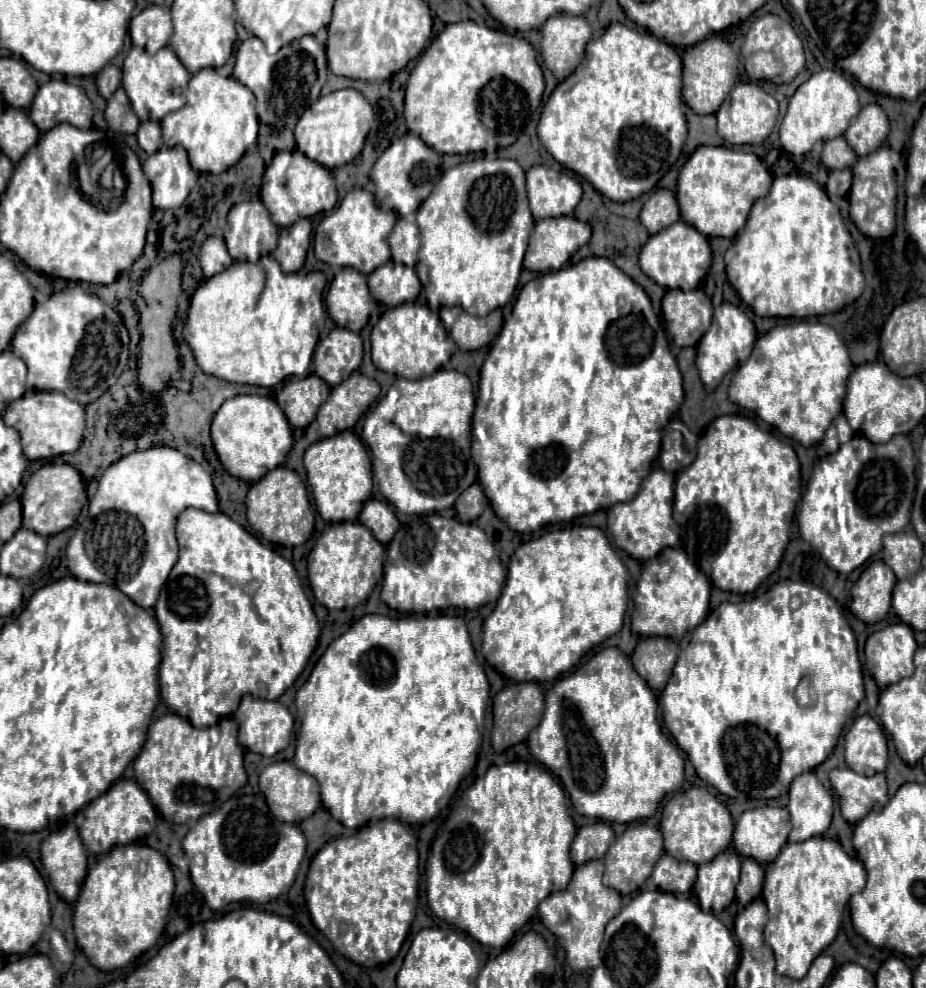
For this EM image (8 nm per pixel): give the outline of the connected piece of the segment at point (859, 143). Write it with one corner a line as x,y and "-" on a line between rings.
868,104
850,122
844,138
856,150
858,156
864,156
882,146
882,142
888,136
888,130
890,126
886,112
878,104

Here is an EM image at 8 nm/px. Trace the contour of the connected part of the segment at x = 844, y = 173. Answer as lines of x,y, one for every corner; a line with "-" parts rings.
836,170
836,172
830,172
830,180
826,184
826,190
830,194
836,194
836,196
844,198
850,190
850,182
852,182
850,170

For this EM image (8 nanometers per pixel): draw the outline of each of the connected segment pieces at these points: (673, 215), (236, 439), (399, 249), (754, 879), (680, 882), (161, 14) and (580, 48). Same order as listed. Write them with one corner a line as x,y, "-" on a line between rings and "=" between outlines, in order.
658,188
642,206
640,222
648,228
650,234
656,234
670,226
672,222
680,220
678,200
676,194
668,188
=
246,394
246,396
234,396
230,400
226,400
220,410
216,412
214,420
212,420
212,442
216,448
216,454
222,462
222,466
236,478
248,480
248,482
256,482
260,480
268,470
280,466
286,458
286,454
292,448
292,430
288,420
284,418
284,412
280,410
280,406
276,406
274,400
264,398
264,396
254,396
254,394
=
400,218
390,234
390,248
394,262
400,262
404,266
414,266
420,250
418,226
414,222
406,222
404,218
=
744,858
742,860
740,882
736,886
736,898
738,898
738,902
742,906
746,906
752,900
760,898
762,884
764,884
764,870
762,870
762,866
756,860
752,860
752,858
=
662,854
652,872
652,882
664,890
674,894
689,892
697,877
697,866
692,862
680,862
668,854
=
148,6
130,22
132,44
142,46
148,54
164,48
172,38
172,20
168,6
=
558,14
542,26
542,60
558,80
564,80
584,58
586,42
592,36
584,16

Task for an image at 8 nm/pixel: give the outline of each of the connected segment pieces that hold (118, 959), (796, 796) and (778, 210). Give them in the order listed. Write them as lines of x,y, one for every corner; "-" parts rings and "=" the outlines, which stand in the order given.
140,843
116,846
88,872
74,908
74,936
98,970
118,970
156,944
168,918
174,874
168,860
=
814,772
798,776
790,784
788,812
792,820
792,832
788,842
804,842
812,836
824,834
830,826
832,810
832,794
816,780
=
799,173
774,178
770,194
754,202
746,226
724,254
724,262
730,284
758,316
808,318
838,312
854,303
865,287
859,253
838,206
830,202
824,188
818,186
812,178

